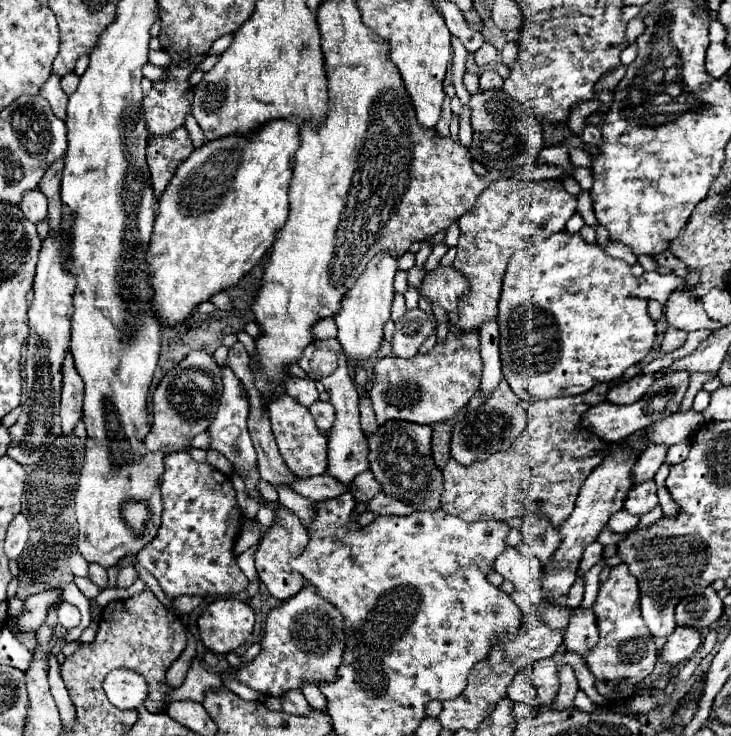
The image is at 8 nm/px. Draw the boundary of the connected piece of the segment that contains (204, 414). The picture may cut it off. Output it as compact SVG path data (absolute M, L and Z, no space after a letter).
M192 350L178 366L174 366L154 392L152 432L144 440L148 450L164 450L166 454L172 450L186 450L196 434L206 432L224 390L222 378L222 366L218 366L214 356L204 350Z

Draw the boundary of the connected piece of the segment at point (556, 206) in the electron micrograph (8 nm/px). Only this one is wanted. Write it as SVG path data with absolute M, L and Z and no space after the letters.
M496 180L476 200L474 208L460 216L460 242L456 246L454 268L460 270L470 286L470 292L460 298L458 322L452 332L476 332L484 322L498 318L498 298L506 264L516 248L526 248L534 236L554 234L564 230L570 216L576 212L576 198L570 196L560 180Z

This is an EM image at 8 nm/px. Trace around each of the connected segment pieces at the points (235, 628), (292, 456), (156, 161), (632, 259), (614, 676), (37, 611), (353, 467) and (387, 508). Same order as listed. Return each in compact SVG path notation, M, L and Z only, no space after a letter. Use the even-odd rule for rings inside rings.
M236 598L214 600L198 620L202 642L214 654L228 654L242 646L254 626L252 608Z
M282 394L280 398L272 400L268 406L268 414L270 414L270 424L272 424L276 444L288 468L296 472L298 478L324 474L326 472L326 438L316 428L312 414L304 406L300 406L296 400L292 400L288 394Z
M178 128L176 132L172 132L168 140L148 140L148 166L156 198L162 196L170 178L174 176L174 170L190 156L192 150L194 146L186 128Z
M610 242L606 248L604 248L612 258L620 258L620 260L624 260L624 262L628 262L630 266L634 266L638 260L636 260L636 256L634 256L634 252L628 248L628 246L624 246L624 244L616 244L616 242Z
M618 564L610 570L606 582L600 584L598 600L594 604L594 616L600 632L600 640L592 652L588 652L588 668L596 678L596 690L606 698L620 698L622 682L636 686L656 666L658 650L652 634L648 632L640 614L640 592L638 582L630 574L626 564Z
M60 590L42 592L24 600L24 610L18 616L8 616L6 626L14 626L18 632L36 632L44 622L48 608L60 600Z
M316 340L314 344L310 344L304 352L304 356L300 358L300 368L304 368L310 376L314 376L316 380L320 380L326 388L326 392L330 394L330 402L336 408L336 422L328 434L328 474L336 476L336 480L340 480L342 484L350 484L358 474L362 474L364 470L368 470L368 440L360 428L360 410L358 410L358 392L354 388L354 382L350 378L348 372L348 362L344 358L344 354L340 354L340 344L338 340ZM318 350L332 350L336 354L336 370L330 372L328 376L316 376L314 368L312 368L312 354L316 354Z
M380 492L368 502L368 510L372 510L378 516L392 516L392 514L414 514L416 506L402 502L402 500L394 498L392 494Z

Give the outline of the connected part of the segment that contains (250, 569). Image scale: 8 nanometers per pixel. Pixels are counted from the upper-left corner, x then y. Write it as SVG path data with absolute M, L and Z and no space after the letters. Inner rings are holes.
M256 544L254 546L250 546L246 552L242 552L240 556L238 556L238 566L242 568L242 572L246 574L246 578L248 580L258 580L258 576L254 574L254 554L256 554Z

